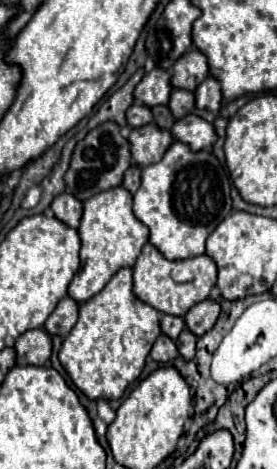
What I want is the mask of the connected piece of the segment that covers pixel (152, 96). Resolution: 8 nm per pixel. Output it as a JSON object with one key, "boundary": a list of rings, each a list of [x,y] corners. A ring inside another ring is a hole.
{"boundary":[[[155,68],[149,74],[143,76],[143,80],[135,88],[135,98],[143,102],[145,106],[157,106],[157,104],[167,104],[169,94],[171,94],[171,72]]]}

